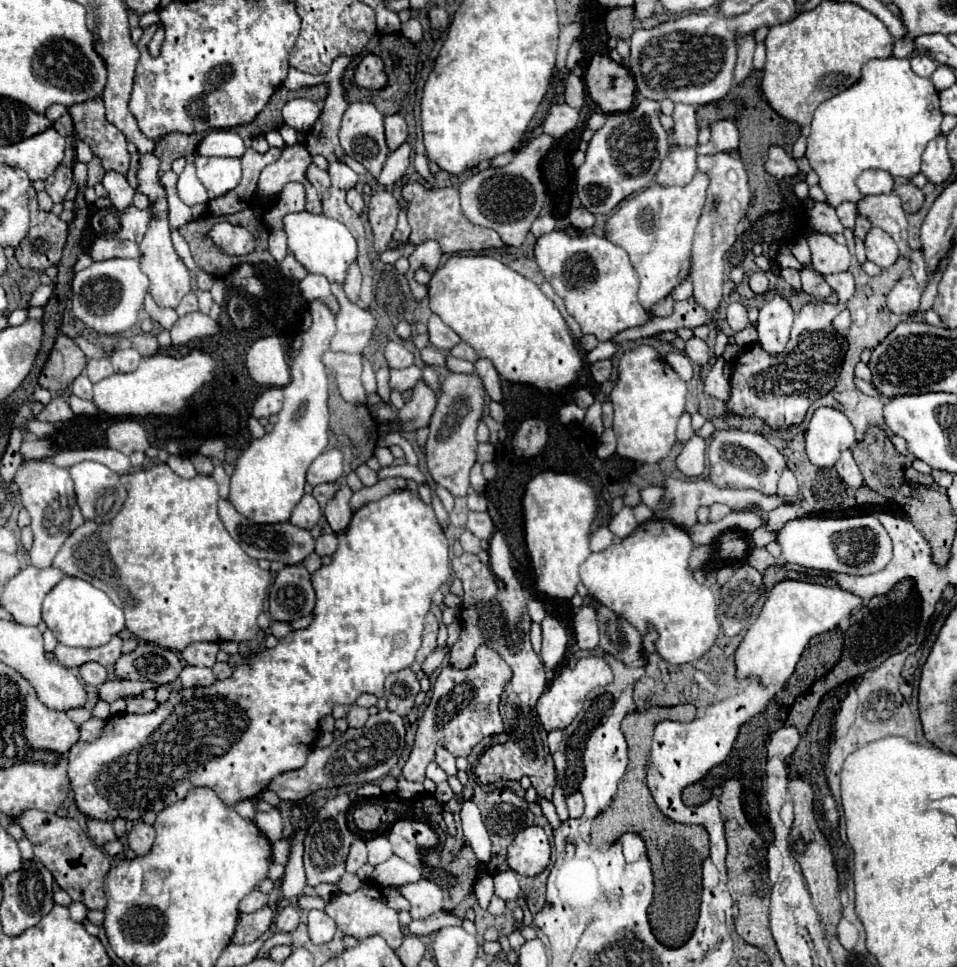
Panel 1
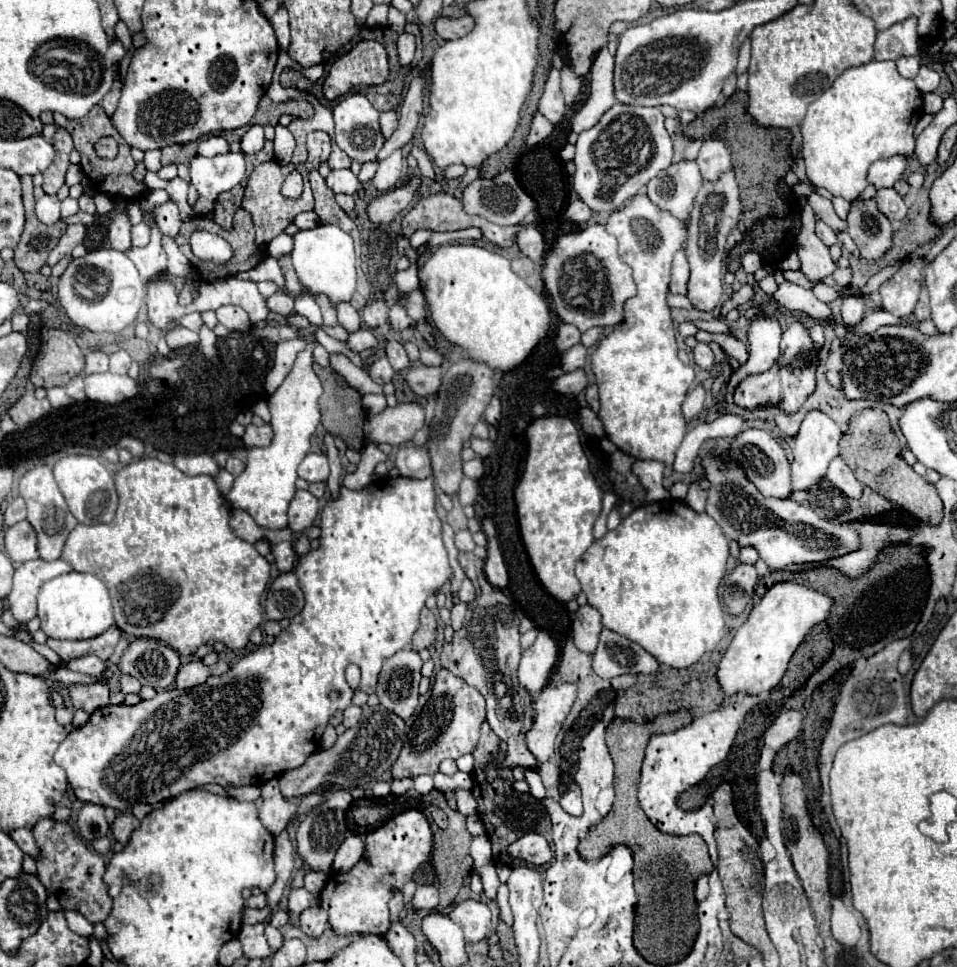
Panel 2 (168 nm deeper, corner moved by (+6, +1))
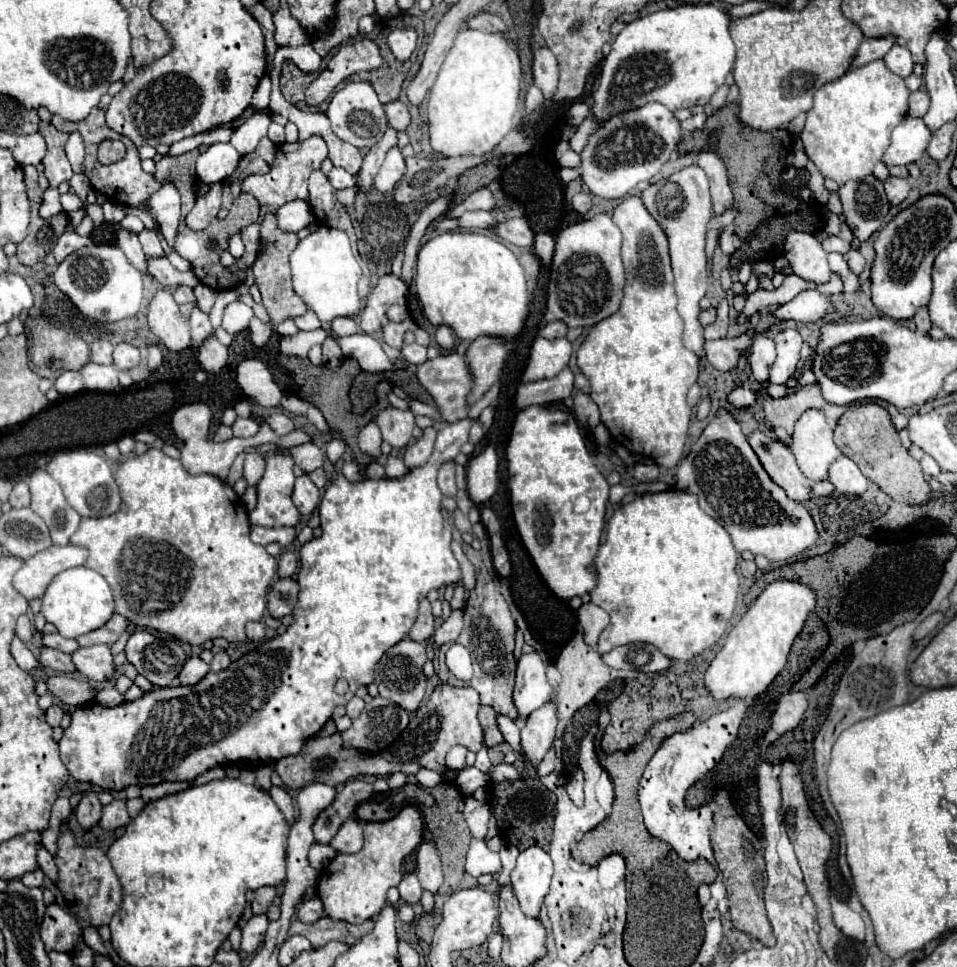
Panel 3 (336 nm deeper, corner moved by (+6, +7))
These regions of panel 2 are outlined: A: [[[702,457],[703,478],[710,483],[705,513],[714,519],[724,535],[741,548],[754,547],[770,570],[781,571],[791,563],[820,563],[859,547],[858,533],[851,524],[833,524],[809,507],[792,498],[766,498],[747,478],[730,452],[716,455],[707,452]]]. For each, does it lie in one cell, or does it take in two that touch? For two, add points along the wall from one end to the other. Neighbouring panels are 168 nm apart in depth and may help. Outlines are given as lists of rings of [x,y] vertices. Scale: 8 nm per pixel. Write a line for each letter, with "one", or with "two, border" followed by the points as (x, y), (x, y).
A: one

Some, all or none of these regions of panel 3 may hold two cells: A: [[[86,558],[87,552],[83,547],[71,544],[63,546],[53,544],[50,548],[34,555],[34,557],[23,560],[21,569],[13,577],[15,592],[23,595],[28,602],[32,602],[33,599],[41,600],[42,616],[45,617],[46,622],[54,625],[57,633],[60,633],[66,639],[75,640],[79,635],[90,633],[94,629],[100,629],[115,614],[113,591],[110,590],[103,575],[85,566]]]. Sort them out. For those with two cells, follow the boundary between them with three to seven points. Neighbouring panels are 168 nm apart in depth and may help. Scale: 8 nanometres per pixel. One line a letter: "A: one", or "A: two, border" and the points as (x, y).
A: two, border (84, 566), (79, 565), (62, 570), (47, 585), (41, 599)

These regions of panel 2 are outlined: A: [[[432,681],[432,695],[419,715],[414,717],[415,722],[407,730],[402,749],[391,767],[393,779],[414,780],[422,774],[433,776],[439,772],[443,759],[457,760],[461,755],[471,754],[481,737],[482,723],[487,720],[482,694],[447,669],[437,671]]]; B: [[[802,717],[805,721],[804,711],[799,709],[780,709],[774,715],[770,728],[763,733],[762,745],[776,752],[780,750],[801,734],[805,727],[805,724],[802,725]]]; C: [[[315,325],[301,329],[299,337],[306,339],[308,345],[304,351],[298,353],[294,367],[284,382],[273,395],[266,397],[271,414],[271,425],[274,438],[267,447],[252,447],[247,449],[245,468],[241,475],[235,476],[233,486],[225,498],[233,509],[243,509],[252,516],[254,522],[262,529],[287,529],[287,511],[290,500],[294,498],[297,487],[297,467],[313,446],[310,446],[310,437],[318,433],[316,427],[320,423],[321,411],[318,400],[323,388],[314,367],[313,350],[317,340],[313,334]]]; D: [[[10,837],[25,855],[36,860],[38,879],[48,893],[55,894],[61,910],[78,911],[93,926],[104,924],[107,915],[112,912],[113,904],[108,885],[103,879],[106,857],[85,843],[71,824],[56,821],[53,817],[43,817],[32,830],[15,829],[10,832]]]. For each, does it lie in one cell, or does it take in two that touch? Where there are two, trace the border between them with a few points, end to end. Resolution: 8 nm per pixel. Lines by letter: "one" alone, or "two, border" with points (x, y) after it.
A: one
B: one
C: one
D: two, border (31, 830), (39, 852), (36, 860)

